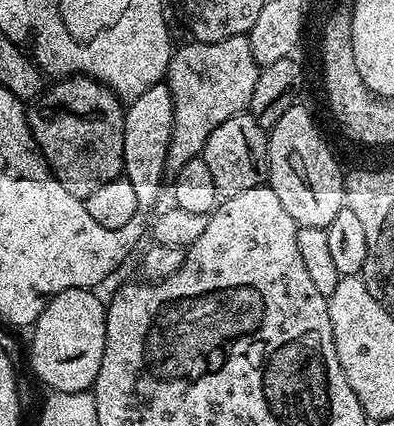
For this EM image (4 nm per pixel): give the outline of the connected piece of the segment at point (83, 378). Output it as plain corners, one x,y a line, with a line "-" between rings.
68,289
55,293
43,307
36,321
31,326
33,342
29,345
29,361
33,364
33,373
50,390
58,393
84,393
92,390
99,375
99,363
103,363
103,351
107,339
105,322
106,302
97,298
98,294
91,289

